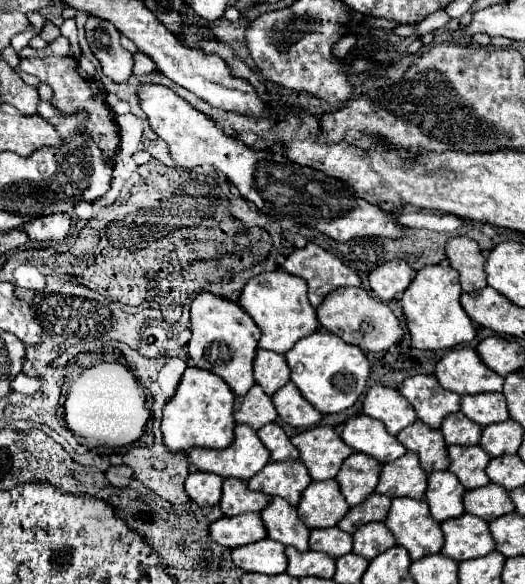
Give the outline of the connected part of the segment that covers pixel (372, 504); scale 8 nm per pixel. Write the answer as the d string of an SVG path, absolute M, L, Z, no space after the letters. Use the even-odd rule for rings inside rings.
M372 494L370 498L366 498L362 504L354 506L342 520L340 520L340 528L348 534L354 534L362 524L368 522L376 522L376 520L384 520L388 516L390 510L390 498L382 496L382 494Z

